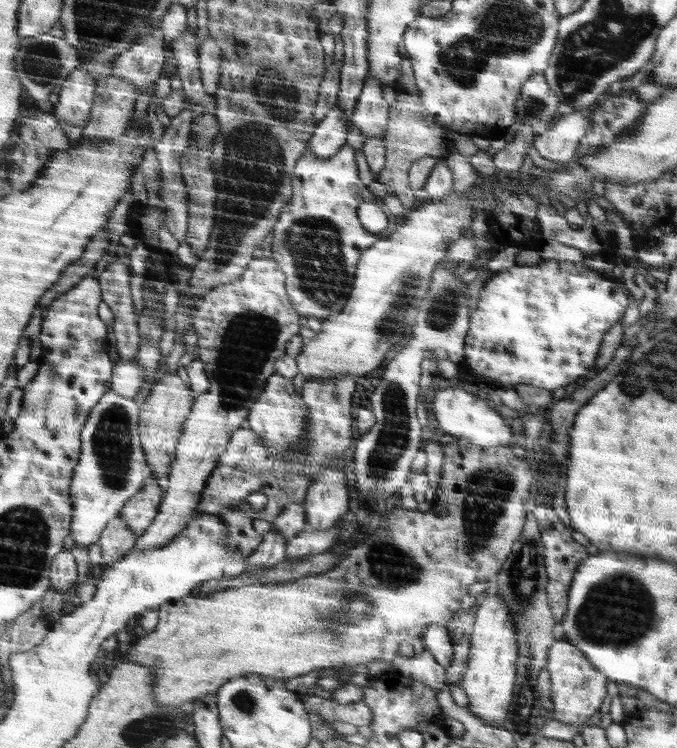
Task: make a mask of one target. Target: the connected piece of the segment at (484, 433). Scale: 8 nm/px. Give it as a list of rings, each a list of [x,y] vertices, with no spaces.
[[[444,385],[435,394],[431,404],[436,422],[446,434],[452,434],[456,438],[466,438],[466,440],[470,440],[472,444],[478,444],[478,446],[508,446],[510,440],[512,440],[512,430],[500,418],[500,414],[492,406],[482,402],[480,398],[464,391],[460,385],[458,387]]]

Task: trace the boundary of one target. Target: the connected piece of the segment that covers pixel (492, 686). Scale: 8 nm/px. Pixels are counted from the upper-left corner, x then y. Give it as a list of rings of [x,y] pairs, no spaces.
[[[488,589],[481,597],[473,611],[475,621],[471,634],[467,669],[463,672],[461,688],[468,696],[468,708],[478,719],[490,725],[504,725],[508,707],[512,702],[514,681],[516,680],[516,661],[518,645],[514,622],[510,618],[507,606],[497,596],[498,590]]]

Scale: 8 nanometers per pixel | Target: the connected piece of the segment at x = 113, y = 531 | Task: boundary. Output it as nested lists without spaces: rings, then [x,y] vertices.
[[[122,514],[112,519],[99,537],[102,550],[102,564],[120,560],[127,552],[135,546],[137,536],[122,521]]]

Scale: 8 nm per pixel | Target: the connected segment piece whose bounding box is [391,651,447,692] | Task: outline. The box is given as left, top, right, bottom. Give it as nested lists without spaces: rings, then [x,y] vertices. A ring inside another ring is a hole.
[[[426,651],[411,658],[397,656],[391,666],[405,678],[427,683],[435,692],[440,692],[441,688],[447,684],[445,668],[435,661],[432,653]]]

